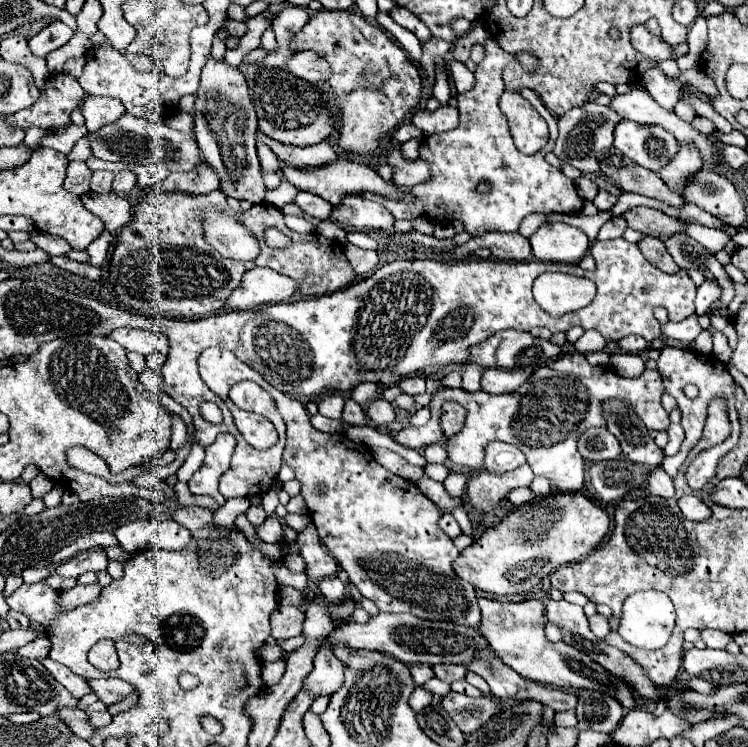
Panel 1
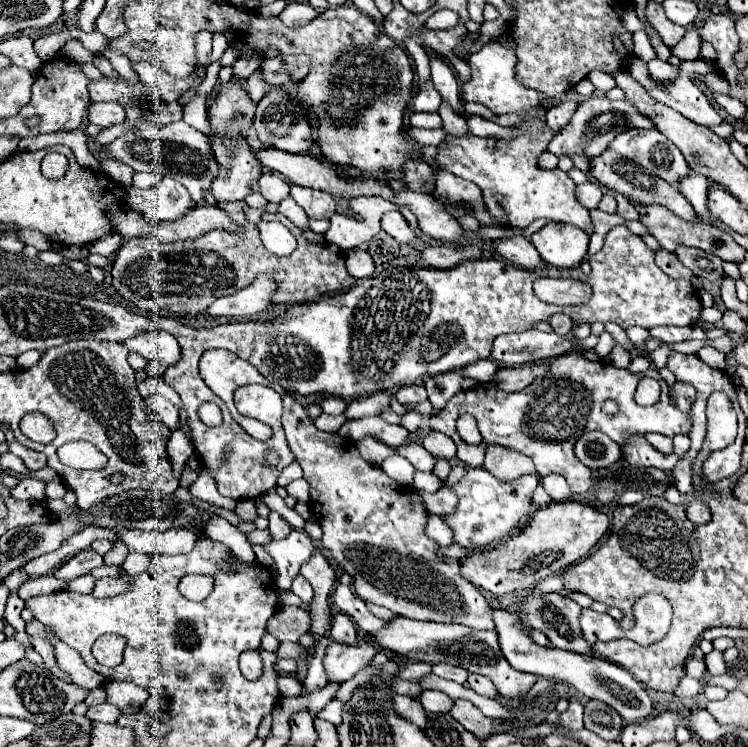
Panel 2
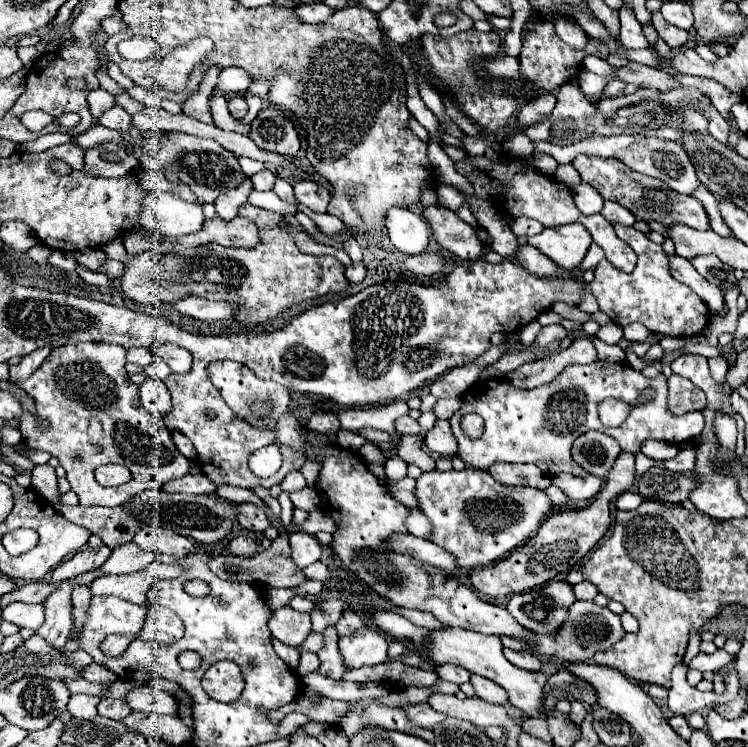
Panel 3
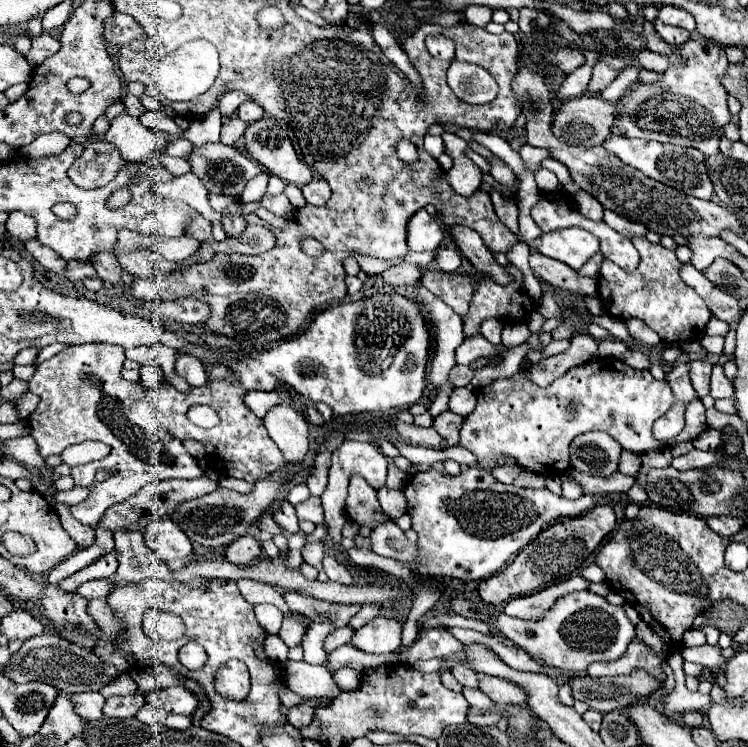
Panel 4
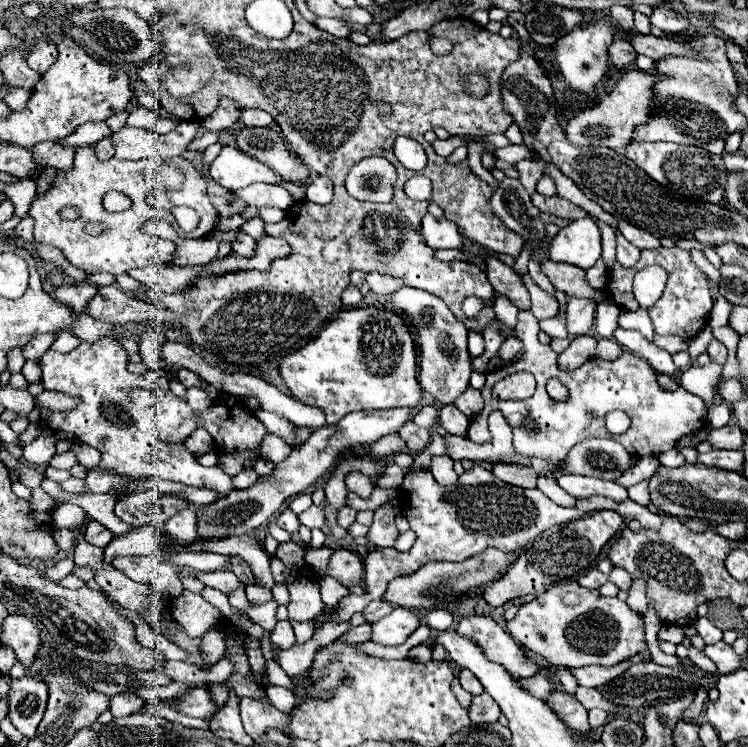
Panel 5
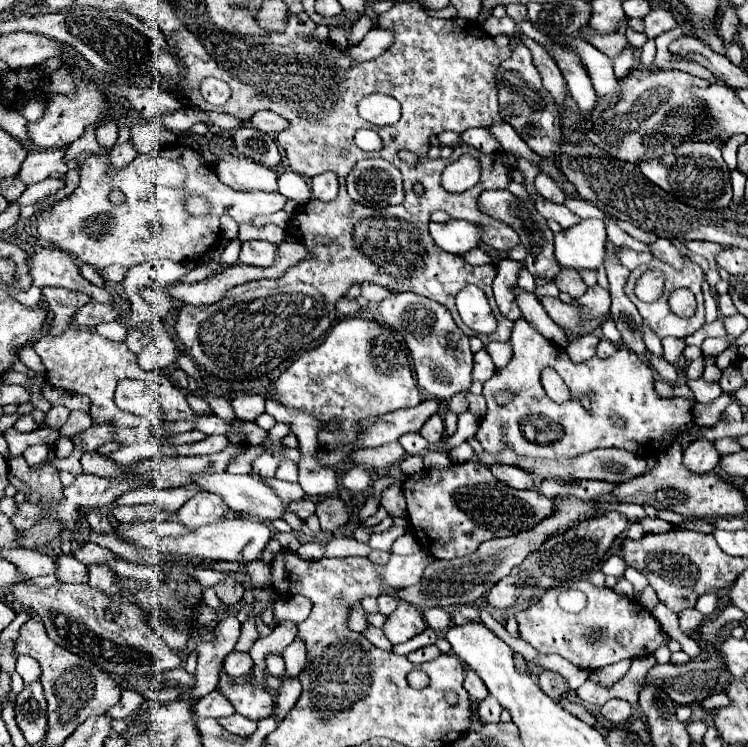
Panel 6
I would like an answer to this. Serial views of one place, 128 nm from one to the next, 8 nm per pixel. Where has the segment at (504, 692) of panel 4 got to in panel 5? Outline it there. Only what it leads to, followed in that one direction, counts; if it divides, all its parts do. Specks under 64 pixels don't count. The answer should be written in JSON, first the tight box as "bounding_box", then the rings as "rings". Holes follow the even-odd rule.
{"bounding_box":[518,674,556,700],"rings":[[[536,674],[532,678],[518,678],[518,682],[526,692],[530,692],[532,696],[536,696],[540,700],[546,700],[548,692],[552,692],[552,688],[556,688],[556,684],[546,674]]]}

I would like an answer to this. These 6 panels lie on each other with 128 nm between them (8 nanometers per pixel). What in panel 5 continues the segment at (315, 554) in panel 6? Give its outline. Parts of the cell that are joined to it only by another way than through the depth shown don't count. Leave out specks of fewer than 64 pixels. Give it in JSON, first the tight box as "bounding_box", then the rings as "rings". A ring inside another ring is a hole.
{"bounding_box":[276,540,304,568],"rings":[[[294,540],[290,542],[284,542],[284,544],[278,544],[278,550],[276,550],[276,556],[288,566],[288,568],[300,568],[302,566],[302,560],[304,560],[304,548],[300,544],[296,544]]]}

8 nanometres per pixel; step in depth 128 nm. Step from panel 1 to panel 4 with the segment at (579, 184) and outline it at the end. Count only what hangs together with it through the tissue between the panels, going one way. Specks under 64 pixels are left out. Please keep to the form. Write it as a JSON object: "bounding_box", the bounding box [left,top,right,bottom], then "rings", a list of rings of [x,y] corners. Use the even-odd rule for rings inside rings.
{"bounding_box":[574,190,604,220],"rings":[[[576,190],[576,194],[574,194],[574,204],[576,204],[576,208],[586,216],[586,218],[590,218],[590,220],[602,220],[602,214],[604,214],[604,208],[602,208],[602,204],[592,196],[592,194],[588,194],[588,192],[584,192],[584,190]]]}

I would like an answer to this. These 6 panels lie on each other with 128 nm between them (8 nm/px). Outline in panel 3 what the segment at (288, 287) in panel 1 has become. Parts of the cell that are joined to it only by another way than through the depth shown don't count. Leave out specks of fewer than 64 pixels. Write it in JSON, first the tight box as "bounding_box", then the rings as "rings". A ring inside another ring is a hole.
{"bounding_box":[172,296,236,320],"rings":[[[188,296],[184,300],[178,300],[176,304],[172,304],[174,310],[186,314],[186,316],[192,316],[196,320],[228,320],[236,314],[236,304],[230,304],[230,302],[210,302],[210,300],[204,300],[204,298],[194,298],[194,296]]]}

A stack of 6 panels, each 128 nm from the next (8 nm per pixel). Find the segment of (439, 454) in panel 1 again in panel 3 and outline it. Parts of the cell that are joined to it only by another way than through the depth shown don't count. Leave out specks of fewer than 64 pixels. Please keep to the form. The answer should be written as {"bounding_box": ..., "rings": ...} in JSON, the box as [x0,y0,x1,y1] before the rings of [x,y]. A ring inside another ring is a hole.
{"bounding_box":[424,420,458,458],"rings":[[[438,420],[434,424],[434,428],[426,434],[424,444],[430,452],[436,452],[436,454],[446,456],[446,458],[454,458],[456,448],[458,448],[458,444],[450,432],[450,424],[446,420]]]}

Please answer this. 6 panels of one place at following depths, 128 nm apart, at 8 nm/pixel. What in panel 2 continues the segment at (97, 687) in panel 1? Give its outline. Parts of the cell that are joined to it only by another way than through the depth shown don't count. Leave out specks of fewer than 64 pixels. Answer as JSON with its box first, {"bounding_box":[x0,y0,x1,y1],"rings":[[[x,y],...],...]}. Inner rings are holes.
{"bounding_box":[104,680,148,708],"rings":[[[108,680],[104,682],[106,690],[106,702],[124,708],[124,706],[144,706],[148,700],[148,690],[144,690],[138,684],[132,682],[118,682],[118,680]]]}

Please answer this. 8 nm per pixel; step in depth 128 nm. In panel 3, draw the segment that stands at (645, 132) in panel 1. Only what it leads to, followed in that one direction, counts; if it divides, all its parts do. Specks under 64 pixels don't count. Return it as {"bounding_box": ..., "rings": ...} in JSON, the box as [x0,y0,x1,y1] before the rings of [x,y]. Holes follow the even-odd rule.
{"bounding_box":[534,134,700,194],"rings":[[[622,134],[622,136],[608,136],[608,138],[584,138],[584,140],[580,140],[576,144],[570,144],[570,146],[554,146],[554,144],[548,144],[548,142],[536,142],[534,156],[536,156],[536,152],[548,152],[560,164],[570,164],[578,154],[590,154],[590,156],[602,156],[602,158],[616,158],[616,160],[622,160],[624,164],[628,164],[636,172],[642,172],[642,174],[648,174],[648,176],[654,176],[654,178],[664,180],[672,190],[676,190],[680,194],[692,194],[694,188],[700,184],[700,180],[696,178],[696,172],[692,168],[692,162],[688,160],[688,154],[684,152],[682,144],[680,142],[672,142],[672,140],[664,140],[664,138],[656,138],[656,136]]]}

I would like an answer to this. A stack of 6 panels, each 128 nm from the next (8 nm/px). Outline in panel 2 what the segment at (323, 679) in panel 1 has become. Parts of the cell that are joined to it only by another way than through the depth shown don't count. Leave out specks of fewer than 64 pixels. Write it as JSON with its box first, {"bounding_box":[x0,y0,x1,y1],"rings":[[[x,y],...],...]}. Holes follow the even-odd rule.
{"bounding_box":[324,640,378,684],"rings":[[[360,640],[356,644],[332,642],[326,648],[326,656],[324,656],[324,670],[326,670],[328,684],[332,684],[332,682],[344,684],[344,682],[352,680],[358,670],[362,670],[364,666],[368,666],[372,662],[376,652],[378,652],[378,648],[364,640]]]}

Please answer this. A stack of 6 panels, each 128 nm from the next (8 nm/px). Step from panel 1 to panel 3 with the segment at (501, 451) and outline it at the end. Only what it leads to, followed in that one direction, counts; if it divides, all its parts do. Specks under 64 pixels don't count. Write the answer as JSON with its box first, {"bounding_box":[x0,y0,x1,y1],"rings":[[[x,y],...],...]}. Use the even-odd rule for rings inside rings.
{"bounding_box":[488,462,552,488],"rings":[[[494,462],[488,472],[494,480],[506,486],[534,486],[534,488],[548,488],[552,482],[550,478],[536,468],[534,464],[508,464],[508,462]]]}

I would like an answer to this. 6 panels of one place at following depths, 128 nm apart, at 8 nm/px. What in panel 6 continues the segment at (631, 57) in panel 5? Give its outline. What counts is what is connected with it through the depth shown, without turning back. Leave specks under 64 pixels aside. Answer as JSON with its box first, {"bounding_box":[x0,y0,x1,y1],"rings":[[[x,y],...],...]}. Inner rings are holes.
{"bounding_box":[580,28,628,58],"rings":[[[582,28],[580,34],[582,34],[592,46],[596,46],[600,52],[604,52],[604,54],[610,56],[610,58],[618,56],[618,54],[628,46],[626,36],[624,36],[624,34],[618,34],[618,32],[614,32],[614,34],[604,34],[604,36],[602,36],[602,34],[592,32],[590,28]]]}

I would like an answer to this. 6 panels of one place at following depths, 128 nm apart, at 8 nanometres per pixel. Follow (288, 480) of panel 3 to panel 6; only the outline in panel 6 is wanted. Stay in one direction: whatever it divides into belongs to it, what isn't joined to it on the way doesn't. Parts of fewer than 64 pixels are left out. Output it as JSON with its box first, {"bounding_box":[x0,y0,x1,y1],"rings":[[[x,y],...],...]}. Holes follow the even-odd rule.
{"bounding_box":[288,500,312,520],"rings":[[[294,500],[288,504],[288,510],[294,512],[300,520],[306,520],[310,514],[312,514],[312,502],[310,500]]]}

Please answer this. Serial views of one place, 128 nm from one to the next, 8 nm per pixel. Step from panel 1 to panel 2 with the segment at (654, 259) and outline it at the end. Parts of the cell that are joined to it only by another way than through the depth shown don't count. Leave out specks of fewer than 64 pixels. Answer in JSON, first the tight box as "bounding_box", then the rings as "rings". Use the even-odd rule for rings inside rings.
{"bounding_box":[656,248,692,280],"rings":[[[664,248],[656,250],[656,264],[670,276],[670,278],[688,278],[692,280],[692,272],[688,268],[684,268],[684,264],[680,264],[680,260],[672,254],[672,252],[666,252]]]}

